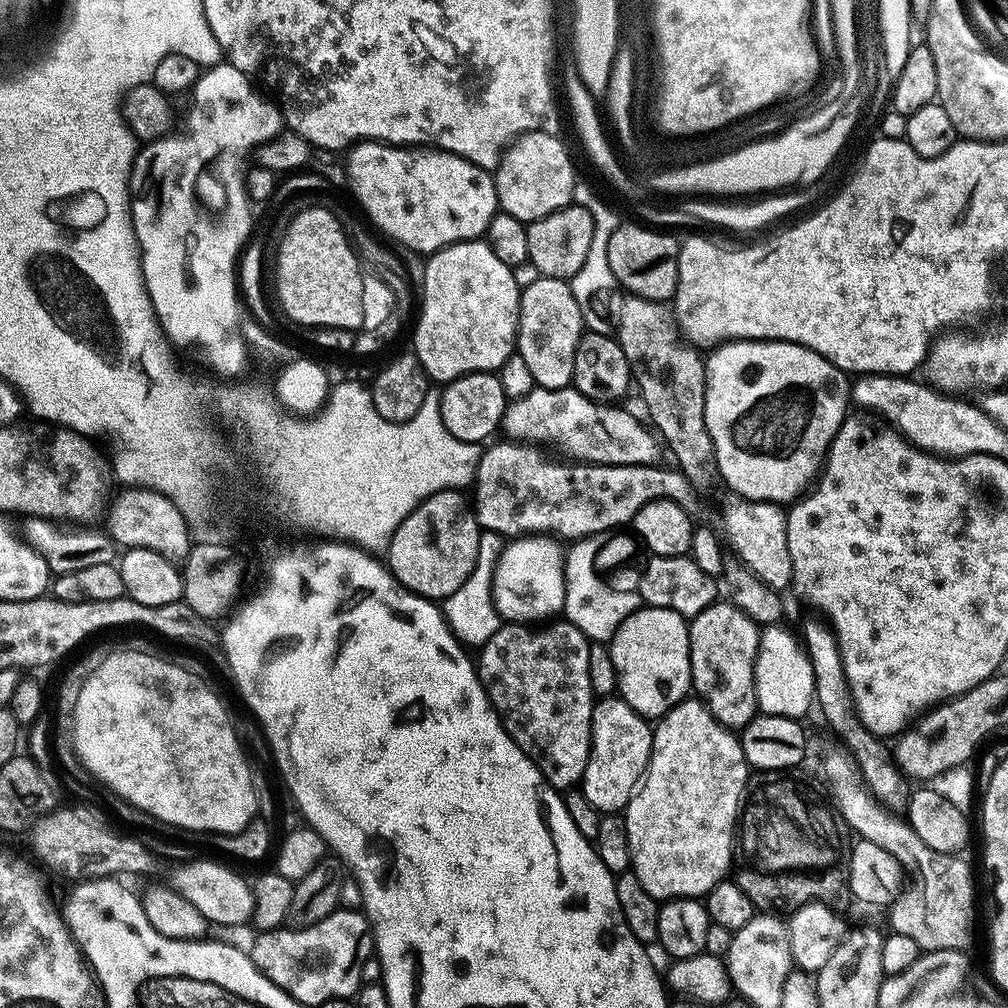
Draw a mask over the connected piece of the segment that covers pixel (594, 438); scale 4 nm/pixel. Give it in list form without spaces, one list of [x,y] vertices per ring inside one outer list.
[[[575,386],[567,388],[532,388],[530,394],[511,401],[504,409],[502,428],[509,437],[521,442],[544,442],[550,440],[566,452],[570,452],[577,461],[589,464],[650,464],[659,465],[662,444],[657,433],[643,419],[623,412],[620,406],[597,404],[586,398]]]

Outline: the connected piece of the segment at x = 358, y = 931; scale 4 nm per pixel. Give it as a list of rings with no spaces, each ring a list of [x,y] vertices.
[[[337,910],[322,922],[305,928],[281,926],[261,931],[250,947],[254,966],[270,982],[290,994],[302,1006],[319,1006],[335,996],[355,997],[361,987],[362,962],[373,955],[374,941],[363,911]]]

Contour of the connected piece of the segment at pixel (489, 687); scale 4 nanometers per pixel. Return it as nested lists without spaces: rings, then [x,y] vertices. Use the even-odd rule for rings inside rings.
[[[524,622],[501,623],[500,629],[479,649],[478,671],[488,701],[496,709],[512,741],[536,761],[538,770],[551,788],[572,790],[584,779],[592,749],[594,693],[590,686],[590,641],[578,626],[556,623],[560,622],[548,622],[543,626],[529,626]]]

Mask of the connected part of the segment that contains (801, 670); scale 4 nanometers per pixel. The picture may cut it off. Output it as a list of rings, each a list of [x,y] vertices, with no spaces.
[[[779,623],[767,625],[760,633],[760,649],[756,655],[756,703],[759,711],[765,716],[790,716],[804,718],[814,704],[816,682],[812,663],[799,639],[792,637],[788,628],[780,628]]]

